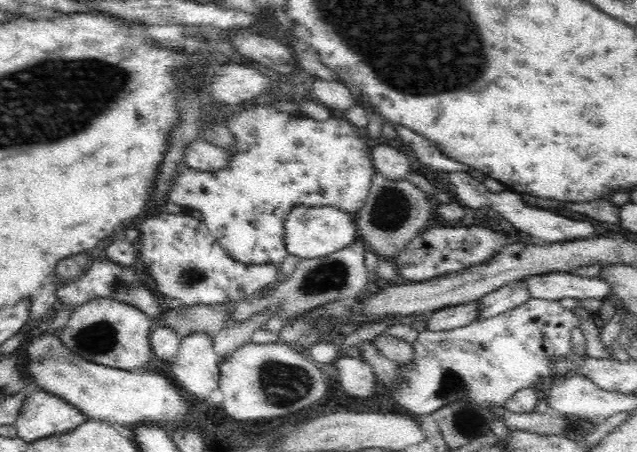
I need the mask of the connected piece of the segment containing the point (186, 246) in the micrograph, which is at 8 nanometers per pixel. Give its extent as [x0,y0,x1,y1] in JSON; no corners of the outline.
[137,213,279,305]

